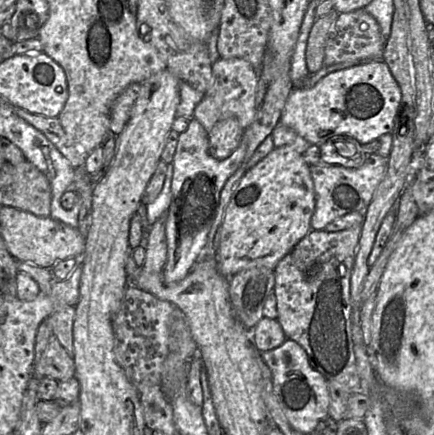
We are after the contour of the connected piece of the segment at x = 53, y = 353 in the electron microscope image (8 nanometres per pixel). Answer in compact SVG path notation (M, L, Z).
M54 335L50 337L46 349L35 364L35 374L37 377L50 377L58 382L74 377L72 355L67 353Z

